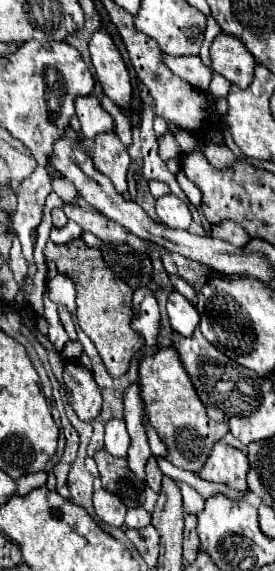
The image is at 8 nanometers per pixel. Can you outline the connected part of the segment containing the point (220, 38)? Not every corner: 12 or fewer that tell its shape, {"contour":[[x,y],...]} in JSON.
{"contour":[[233,35],[211,43],[213,71],[245,89],[255,59]]}

